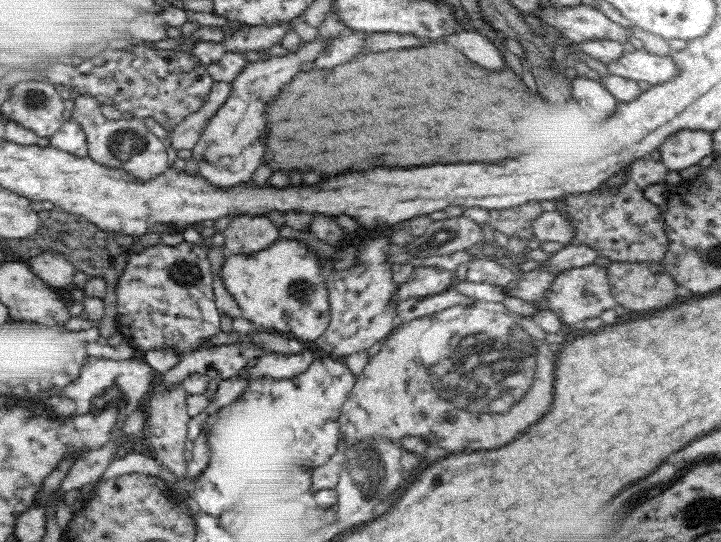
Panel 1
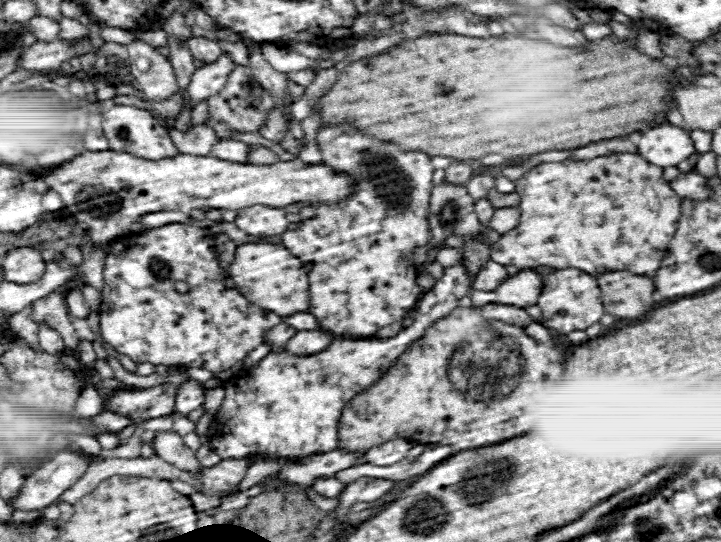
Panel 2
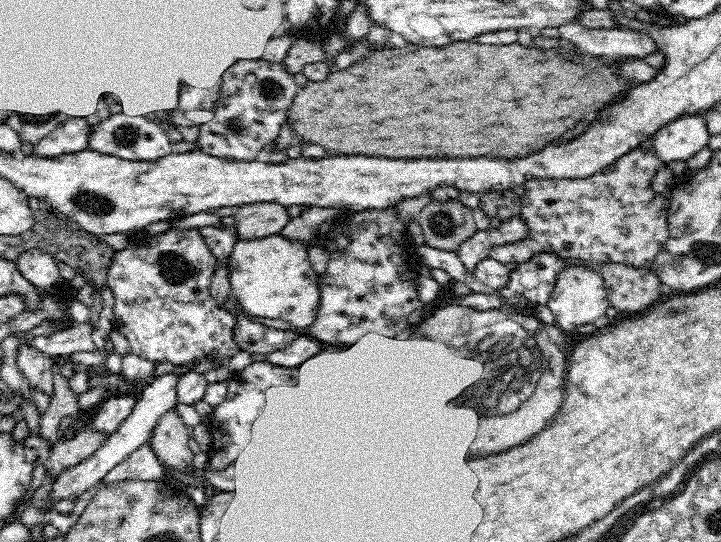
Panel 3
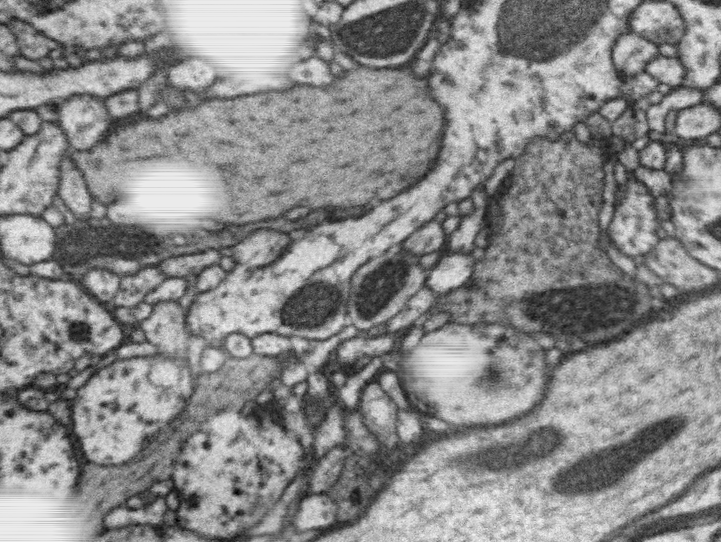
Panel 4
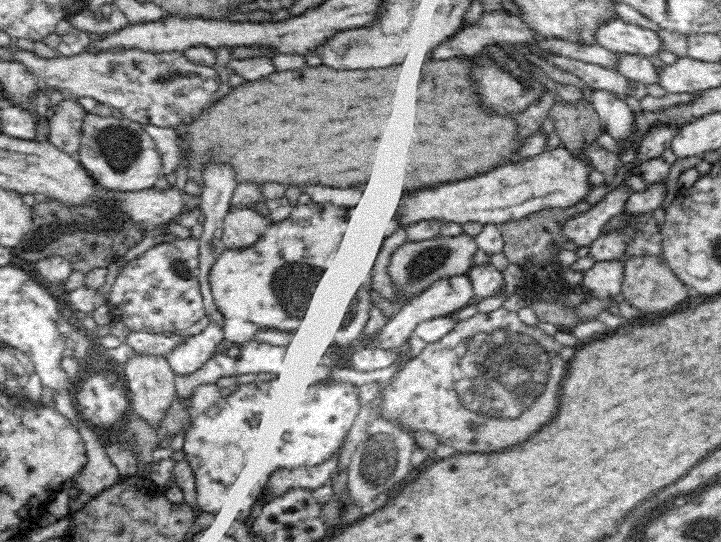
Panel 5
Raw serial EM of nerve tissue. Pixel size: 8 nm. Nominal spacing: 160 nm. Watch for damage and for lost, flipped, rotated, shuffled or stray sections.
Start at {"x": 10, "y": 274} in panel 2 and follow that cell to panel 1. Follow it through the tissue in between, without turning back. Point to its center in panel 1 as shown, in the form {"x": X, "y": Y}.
{"x": 54, "y": 270}

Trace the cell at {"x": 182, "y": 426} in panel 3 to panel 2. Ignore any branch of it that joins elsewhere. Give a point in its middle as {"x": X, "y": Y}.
{"x": 169, "y": 445}

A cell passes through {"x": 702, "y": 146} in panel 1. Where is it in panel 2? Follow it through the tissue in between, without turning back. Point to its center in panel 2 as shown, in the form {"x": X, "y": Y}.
{"x": 666, "y": 146}

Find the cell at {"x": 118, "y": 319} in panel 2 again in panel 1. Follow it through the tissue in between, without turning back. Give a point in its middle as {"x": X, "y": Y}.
{"x": 167, "y": 299}

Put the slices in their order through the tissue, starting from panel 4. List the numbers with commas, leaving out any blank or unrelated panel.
4, 5, 1, 3, 2

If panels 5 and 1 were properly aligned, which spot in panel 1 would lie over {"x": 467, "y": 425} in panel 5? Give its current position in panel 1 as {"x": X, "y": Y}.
{"x": 455, "y": 418}

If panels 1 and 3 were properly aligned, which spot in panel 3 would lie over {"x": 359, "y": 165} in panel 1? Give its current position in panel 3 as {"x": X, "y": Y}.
{"x": 357, "y": 159}

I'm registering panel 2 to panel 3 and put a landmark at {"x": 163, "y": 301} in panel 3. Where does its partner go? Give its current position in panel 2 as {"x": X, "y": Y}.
{"x": 163, "y": 303}

